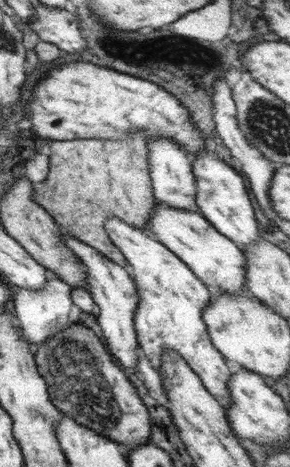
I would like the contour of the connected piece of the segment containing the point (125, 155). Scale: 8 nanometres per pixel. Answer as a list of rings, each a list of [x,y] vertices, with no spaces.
[[[131,132],[119,140],[113,139],[73,139],[51,142],[49,172],[44,180],[43,191],[34,190],[34,201],[39,203],[65,233],[73,235],[82,243],[88,244],[127,270],[130,266],[123,253],[117,248],[107,234],[104,224],[109,217],[117,217],[127,224],[150,232],[149,222],[157,200],[154,197],[152,180],[148,173],[149,161],[145,136]]]

